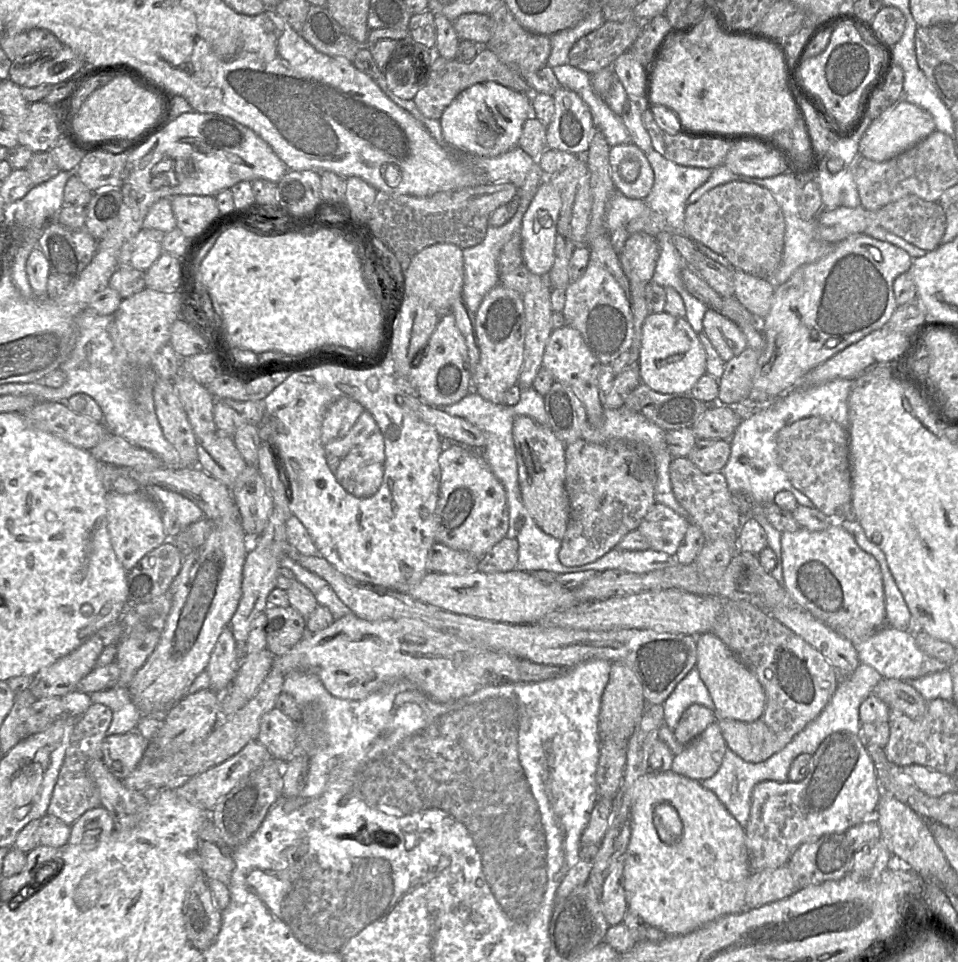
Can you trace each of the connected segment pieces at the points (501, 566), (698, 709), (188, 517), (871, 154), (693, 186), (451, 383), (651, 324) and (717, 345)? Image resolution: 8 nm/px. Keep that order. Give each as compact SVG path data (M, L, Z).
M505 537L480 559L478 571L482 573L516 570L519 544L516 539Z
M693 704L682 714L674 730L676 740L686 746L710 724L717 722L717 714L700 704Z
M154 484L146 488L146 493L162 507L162 510L172 513L182 528L204 516L202 509L192 500L171 489Z
M900 99L867 128L859 144L859 154L873 161L886 161L915 146L935 130L935 122L929 112Z
M654 149L653 151L650 151L648 153L645 154L646 155L646 158L648 160L648 162L650 163L652 169L653 169L653 172L654 172L654 184L653 184L653 187L649 193L649 195L644 199L645 203L656 213L660 214L663 216L664 218L664 221L667 225L667 229L666 231L671 233L671 234L674 234L674 233L677 233L679 235L682 235L684 237L687 237L689 239L691 239L693 242L694 242L694 245L698 248L698 250L703 253L704 255L707 255L707 246L705 246L704 244L700 243L700 242L697 242L695 240L693 240L692 238L690 238L690 236L688 235L687 231L686 231L686 228L685 228L685 210L686 210L686 207L688 206L687 205L687 199L689 198L689 196L696 190L698 189L699 187L701 187L708 179L709 177L711 176L711 173L712 173L712 170L709 169L709 168L700 168L700 167L688 167L688 166L682 166L682 165L678 165L674 162L671 162L669 160L667 160L666 158L664 158L662 155L660 155L658 152L656 152L656 150Z
M451 312L440 317L425 349L414 358L410 374L404 384L410 386L410 390L424 402L436 407L454 404L469 393L467 345Z
M663 311L649 314L643 323L638 364L642 384L653 391L663 394L688 393L706 374L706 352L699 336L685 318Z
M708 309L704 315L703 332L724 362L738 356L748 346L738 325L714 309Z

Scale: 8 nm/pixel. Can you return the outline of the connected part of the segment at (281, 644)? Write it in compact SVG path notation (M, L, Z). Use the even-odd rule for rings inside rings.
M269 605L264 613L267 618L266 648L274 656L286 653L305 636L307 618L292 606Z

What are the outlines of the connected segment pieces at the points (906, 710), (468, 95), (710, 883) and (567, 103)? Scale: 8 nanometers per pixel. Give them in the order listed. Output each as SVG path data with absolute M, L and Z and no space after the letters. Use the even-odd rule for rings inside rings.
M881 677L872 694L894 713L901 713L910 718L923 716L928 705L928 702L909 683L891 678Z
M488 81L462 91L445 109L440 123L449 146L480 157L496 157L518 147L523 125L531 115L532 101L528 94Z
M648 771L636 782L634 802L631 810L631 836L624 859L624 889L628 908L634 911L649 926L658 928L666 936L690 933L718 917L740 913L747 909L745 903L746 884L752 871L746 846L745 831L739 822L729 813L718 797L704 788L701 782L674 773Z
M562 86L553 96L555 112L546 131L548 148L587 152L596 130L589 107L576 92Z

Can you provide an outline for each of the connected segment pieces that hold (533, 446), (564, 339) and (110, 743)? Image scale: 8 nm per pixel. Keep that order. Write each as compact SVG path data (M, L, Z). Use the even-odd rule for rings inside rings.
M518 416L514 420L513 440L523 503L544 533L562 541L570 518L570 502L565 488L566 445L548 425L542 426L528 416Z
M568 325L553 330L546 343L542 359L544 367L558 381L572 389L574 394L583 403L589 425L600 427L603 424L603 406L601 391L598 386L598 377L603 365L591 353L581 334Z
M137 727L124 734L106 736L102 744L103 762L113 776L123 780L136 769L149 743Z

